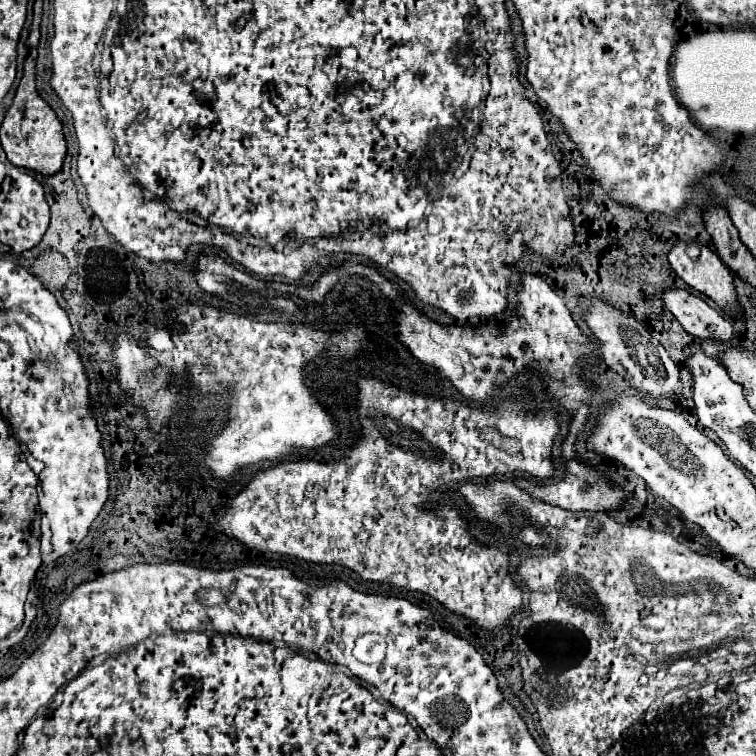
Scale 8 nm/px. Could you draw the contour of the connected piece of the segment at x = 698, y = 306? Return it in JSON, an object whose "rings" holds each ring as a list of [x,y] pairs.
{"rings":[[[665,287],[661,291],[665,307],[675,315],[675,319],[683,325],[683,329],[695,337],[721,339],[727,341],[733,337],[733,327],[719,315],[713,307],[709,307],[701,297],[689,293],[687,289]]]}

